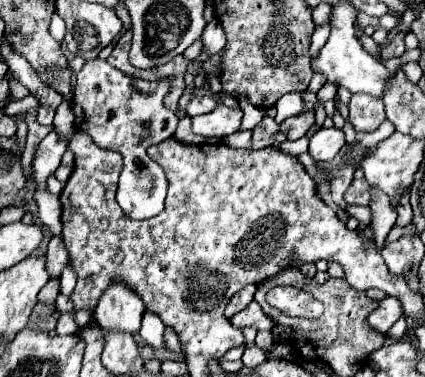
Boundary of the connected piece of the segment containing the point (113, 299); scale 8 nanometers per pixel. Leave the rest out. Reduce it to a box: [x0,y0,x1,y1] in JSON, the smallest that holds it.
[95,284,145,334]

